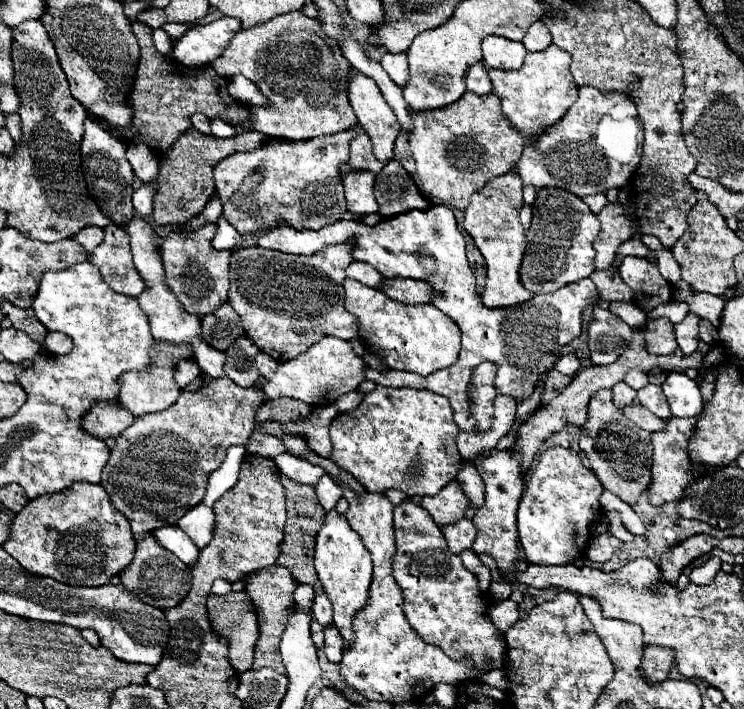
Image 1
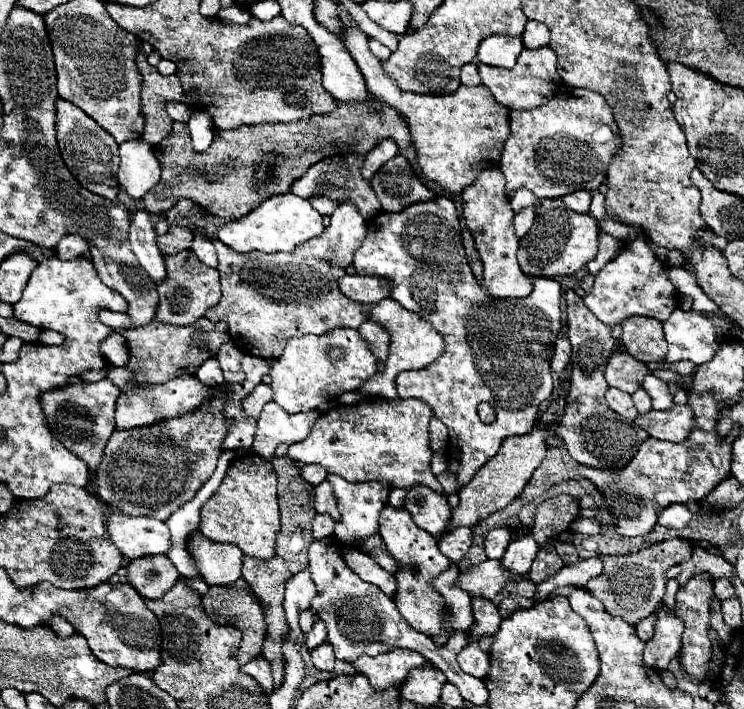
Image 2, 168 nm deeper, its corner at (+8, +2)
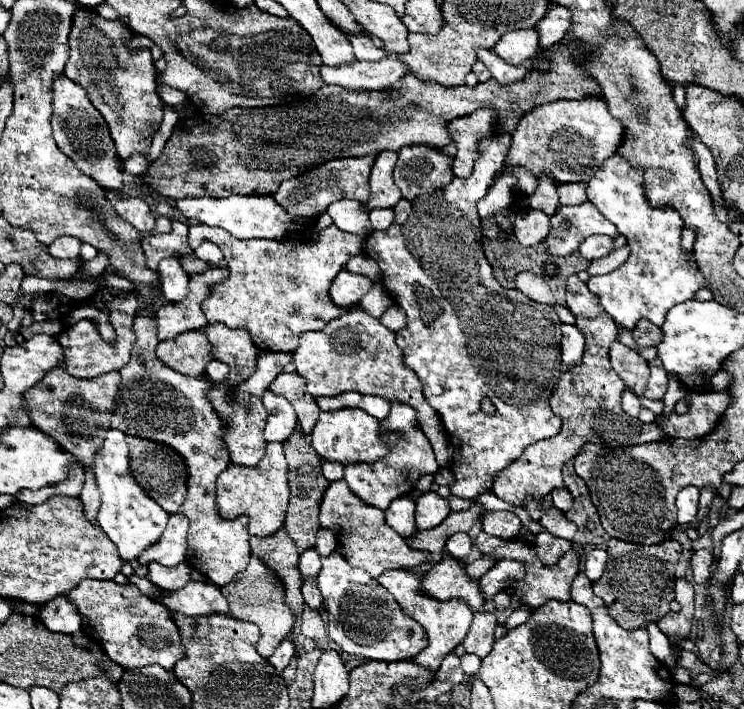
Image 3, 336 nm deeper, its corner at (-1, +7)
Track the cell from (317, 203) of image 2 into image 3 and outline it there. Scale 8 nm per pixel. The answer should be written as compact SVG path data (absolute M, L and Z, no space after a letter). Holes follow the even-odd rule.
M352 201L332 203L326 213L332 217L334 225L340 227L342 231L366 235L366 237L374 231L370 225L370 219L368 219L368 209L358 201L356 203L352 203Z

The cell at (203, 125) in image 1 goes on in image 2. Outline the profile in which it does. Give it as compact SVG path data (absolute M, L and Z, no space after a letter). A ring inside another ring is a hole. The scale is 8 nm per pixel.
M167 102L165 108L167 108L169 116L177 122L189 122L189 118L191 118L191 106L187 106L183 102Z

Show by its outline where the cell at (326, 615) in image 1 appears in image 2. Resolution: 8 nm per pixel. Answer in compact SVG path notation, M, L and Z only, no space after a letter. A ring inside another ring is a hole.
M319 620L313 624L313 628L305 634L305 646L307 650L313 650L315 646L319 646L321 642L325 642L325 624L321 624Z

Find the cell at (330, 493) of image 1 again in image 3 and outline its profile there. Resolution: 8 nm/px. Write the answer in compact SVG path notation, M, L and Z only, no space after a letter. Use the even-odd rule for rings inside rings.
M344 479L330 483L330 487L326 489L320 505L320 525L328 527L336 535L338 543L344 547L346 561L354 567L368 571L374 579L378 579L380 573L384 573L386 569L412 569L426 563L430 557L430 553L410 549L406 541L386 525L384 511L362 503L348 489Z

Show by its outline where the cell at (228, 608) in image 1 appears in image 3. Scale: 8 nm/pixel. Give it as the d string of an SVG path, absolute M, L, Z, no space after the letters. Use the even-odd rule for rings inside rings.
M252 557L246 571L242 571L238 579L224 585L220 591L230 603L232 617L246 619L246 621L258 625L260 639L256 643L256 649L262 657L270 657L274 653L276 645L292 631L292 625L294 625L294 615L284 605L284 587L280 583L280 579L270 569L266 569L258 559Z

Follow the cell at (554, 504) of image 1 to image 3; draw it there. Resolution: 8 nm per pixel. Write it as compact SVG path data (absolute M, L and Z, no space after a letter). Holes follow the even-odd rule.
M502 559L480 579L480 587L486 595L486 599L492 599L498 591L504 591L510 585L514 585L514 581L520 581L524 577L524 573L526 573L524 561Z

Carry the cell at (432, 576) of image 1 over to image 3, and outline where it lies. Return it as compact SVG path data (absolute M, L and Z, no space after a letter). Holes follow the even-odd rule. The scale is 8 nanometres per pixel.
M398 497L386 509L386 523L406 541L414 539L418 533L418 527L414 521L414 507L416 505L410 497Z

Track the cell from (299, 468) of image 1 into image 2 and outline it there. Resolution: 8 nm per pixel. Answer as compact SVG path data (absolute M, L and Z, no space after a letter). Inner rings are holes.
M307 464L307 466L301 468L301 476L303 476L305 480L309 480L313 486L317 486L317 484L321 484L323 480L327 480L327 470L323 470L323 468L317 466L317 464Z

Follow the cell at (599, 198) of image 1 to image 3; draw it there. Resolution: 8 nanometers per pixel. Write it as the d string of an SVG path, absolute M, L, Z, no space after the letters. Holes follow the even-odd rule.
M584 183L558 185L558 195L560 195L560 205L580 205L580 203L588 201Z

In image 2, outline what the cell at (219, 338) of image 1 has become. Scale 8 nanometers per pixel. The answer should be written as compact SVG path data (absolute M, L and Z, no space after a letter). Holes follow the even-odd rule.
M207 318L197 320L193 326L165 326L161 322L151 322L143 328L121 332L129 346L129 364L123 368L111 366L109 380L119 386L119 390L127 388L127 380L135 378L139 382L169 382L183 374L195 374L197 368L213 358L223 342L229 340L227 326L223 322L209 322Z

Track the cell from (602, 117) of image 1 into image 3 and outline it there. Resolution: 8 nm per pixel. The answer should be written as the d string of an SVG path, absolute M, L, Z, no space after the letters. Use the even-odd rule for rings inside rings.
M584 97L584 99L560 99L554 103L544 103L534 107L530 113L524 113L516 131L512 133L512 145L506 155L504 171L494 181L486 197L478 203L480 217L488 219L500 209L508 209L514 203L514 193L520 191L518 177L514 175L516 167L528 169L534 177L550 173L556 183L588 183L590 177L600 169L600 165L612 157L622 143L624 127L610 115L602 97Z

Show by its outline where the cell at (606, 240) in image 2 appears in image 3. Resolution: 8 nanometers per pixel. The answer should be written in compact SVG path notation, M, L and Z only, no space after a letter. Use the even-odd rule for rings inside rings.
M592 235L592 237L588 237L588 239L584 239L580 243L578 251L582 253L582 257L594 261L594 259L606 257L612 249L614 249L614 239L612 237L608 237L608 235Z

